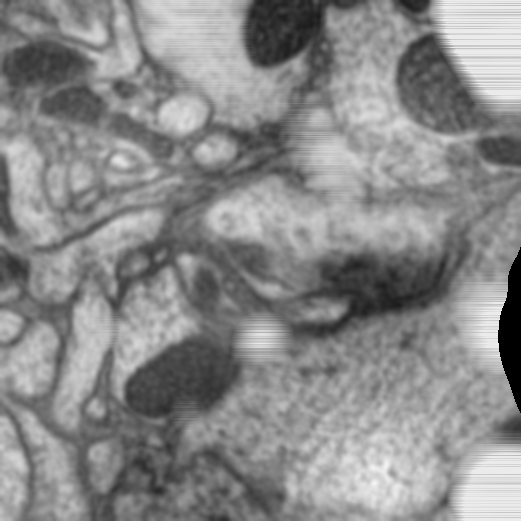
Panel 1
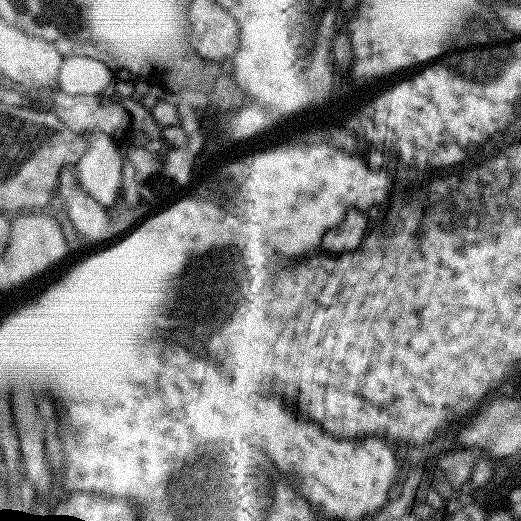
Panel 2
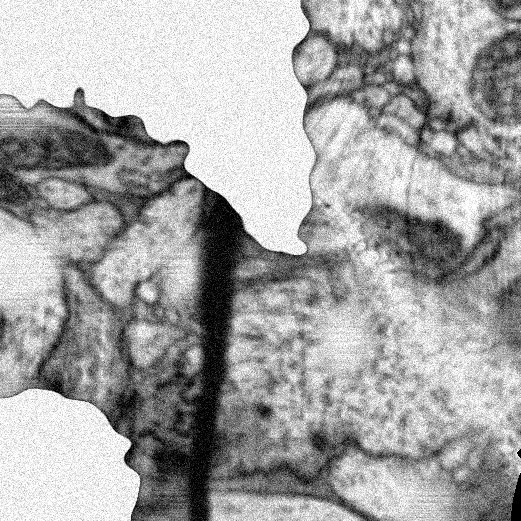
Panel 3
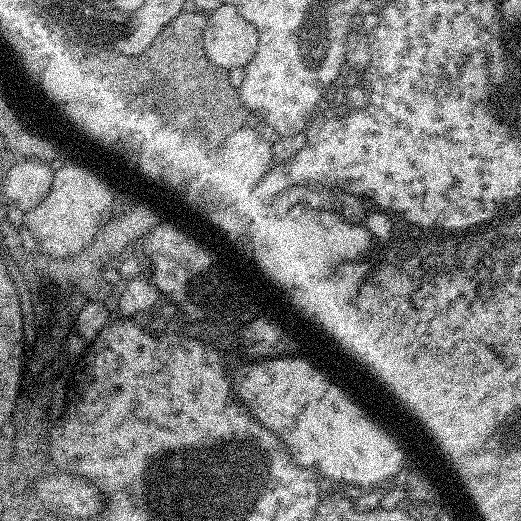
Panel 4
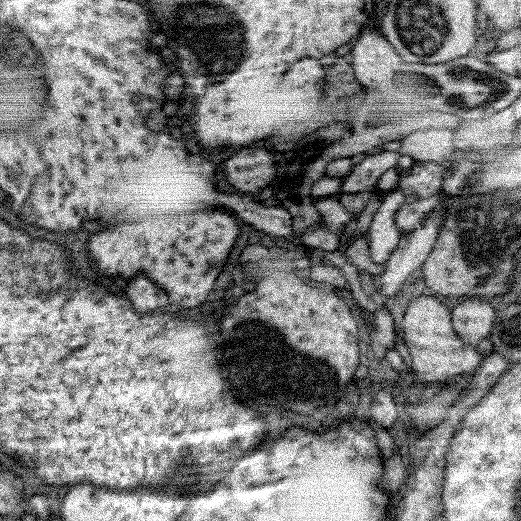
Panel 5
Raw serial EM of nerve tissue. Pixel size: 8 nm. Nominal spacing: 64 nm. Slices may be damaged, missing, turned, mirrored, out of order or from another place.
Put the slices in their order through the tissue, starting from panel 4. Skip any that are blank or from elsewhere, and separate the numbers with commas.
4, 2, 5, 1, 3

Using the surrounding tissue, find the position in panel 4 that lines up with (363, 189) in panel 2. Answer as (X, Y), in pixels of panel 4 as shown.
(364, 245)

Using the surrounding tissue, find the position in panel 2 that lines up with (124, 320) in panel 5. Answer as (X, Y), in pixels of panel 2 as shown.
(358, 264)

